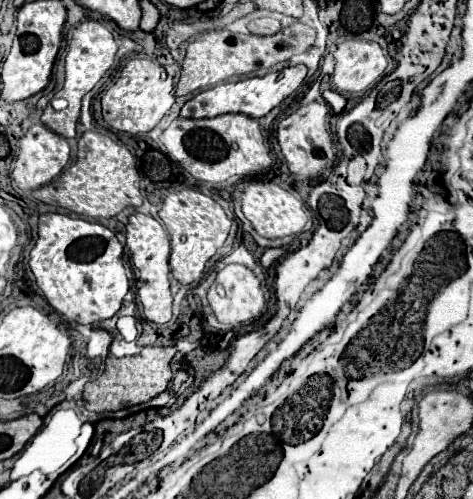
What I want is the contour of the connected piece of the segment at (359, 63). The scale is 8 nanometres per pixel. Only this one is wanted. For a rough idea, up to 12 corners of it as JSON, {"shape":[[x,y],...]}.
{"shape":[[374,41],[338,45],[332,85],[360,93],[384,75],[388,61]]}

